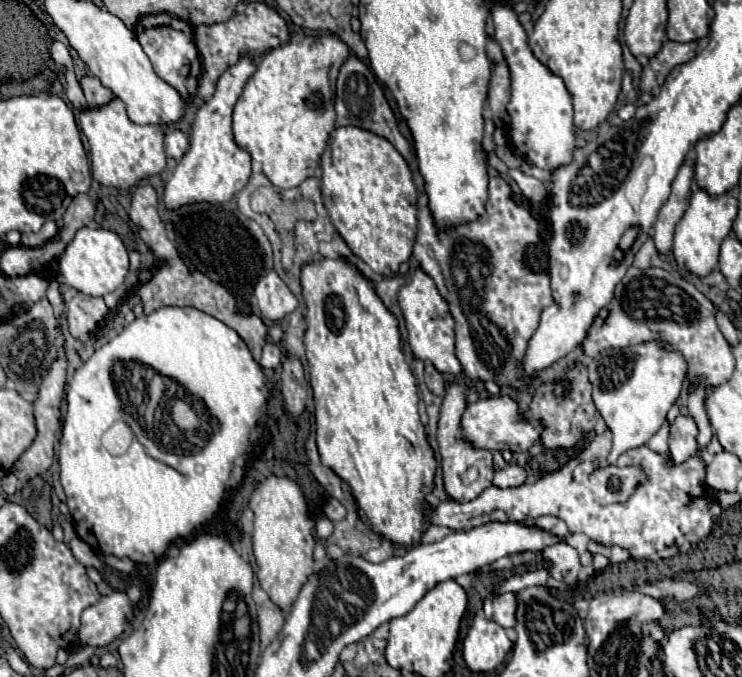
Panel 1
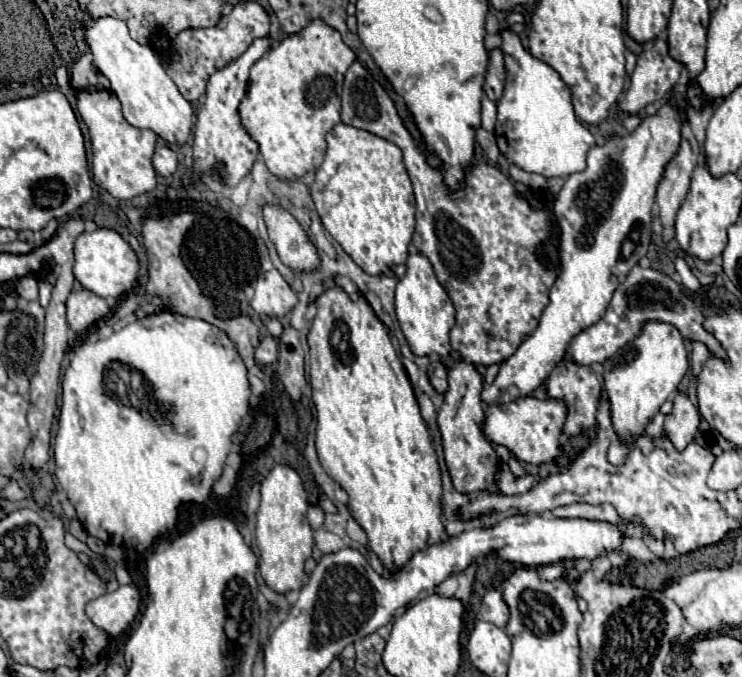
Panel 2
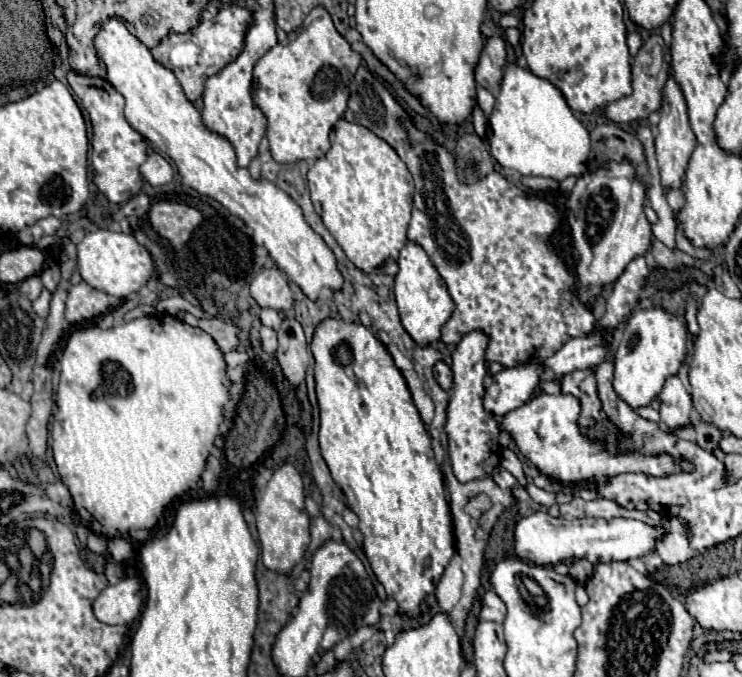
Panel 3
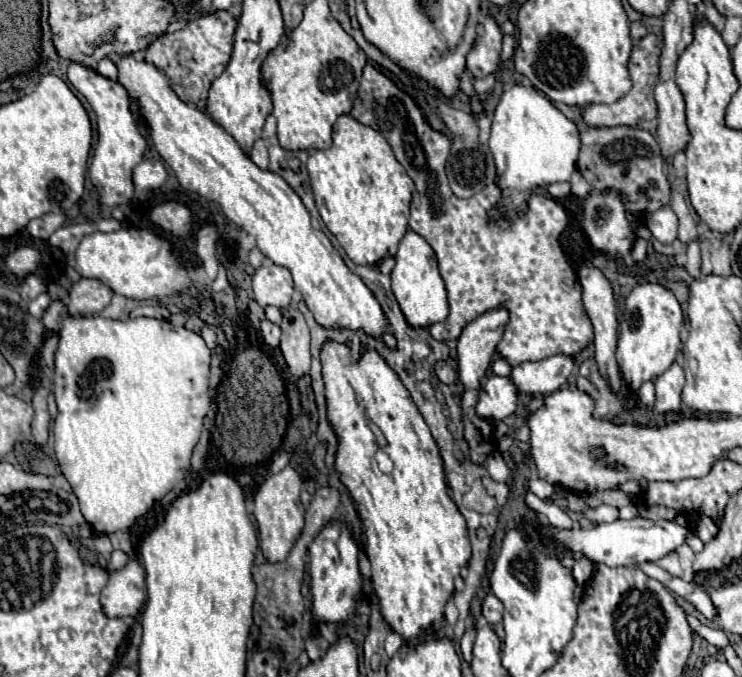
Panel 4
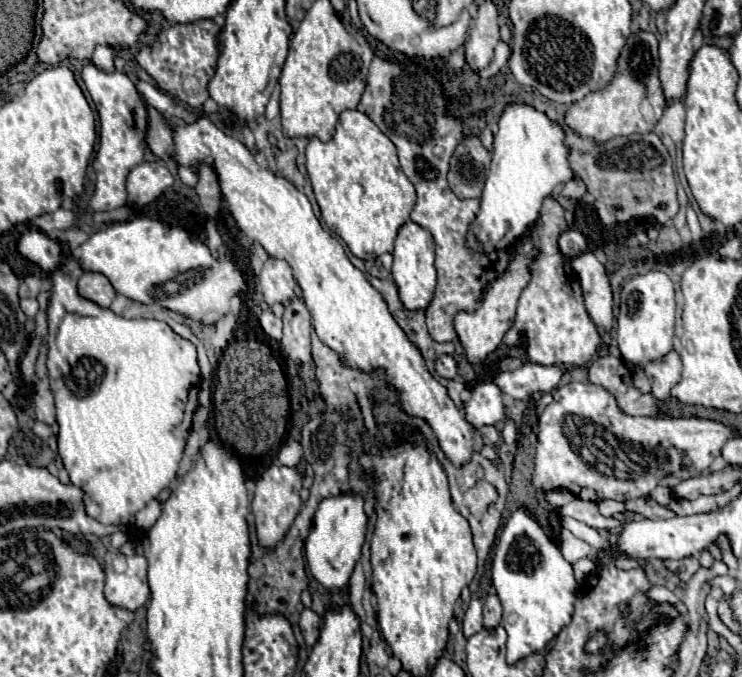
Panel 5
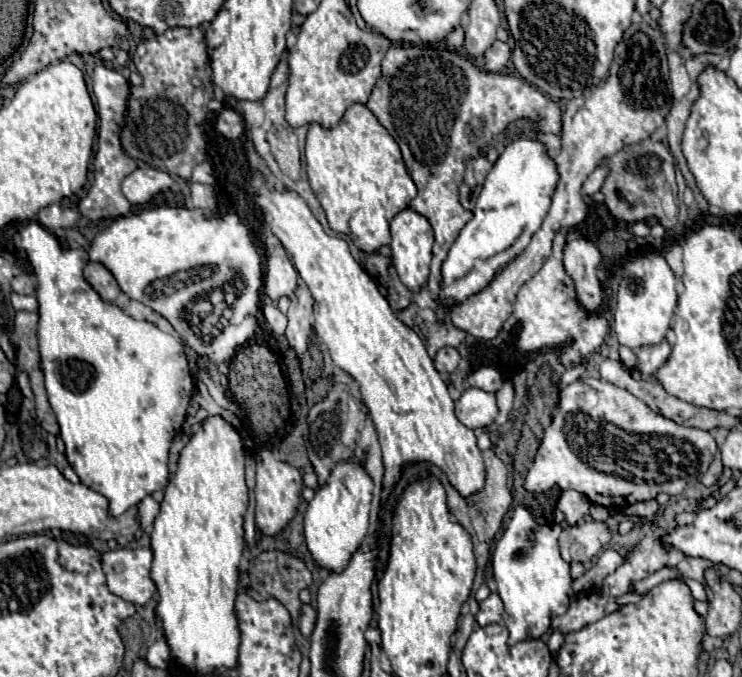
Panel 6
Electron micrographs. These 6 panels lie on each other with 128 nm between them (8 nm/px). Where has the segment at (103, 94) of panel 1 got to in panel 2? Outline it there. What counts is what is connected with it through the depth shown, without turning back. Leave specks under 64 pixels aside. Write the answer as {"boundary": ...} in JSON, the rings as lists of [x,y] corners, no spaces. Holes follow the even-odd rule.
{"boundary":[[[86,52],[72,68],[70,84],[76,90],[110,90],[108,80],[92,66],[92,54]]]}

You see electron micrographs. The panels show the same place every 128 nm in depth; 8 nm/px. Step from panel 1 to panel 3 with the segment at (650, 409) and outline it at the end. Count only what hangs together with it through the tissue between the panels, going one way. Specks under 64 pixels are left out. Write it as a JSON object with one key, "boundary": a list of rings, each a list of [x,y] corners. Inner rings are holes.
{"boundary":[[[664,308],[638,310],[622,332],[622,342],[614,354],[614,392],[632,410],[648,406],[664,388],[670,376],[676,376],[686,360],[686,328]]]}

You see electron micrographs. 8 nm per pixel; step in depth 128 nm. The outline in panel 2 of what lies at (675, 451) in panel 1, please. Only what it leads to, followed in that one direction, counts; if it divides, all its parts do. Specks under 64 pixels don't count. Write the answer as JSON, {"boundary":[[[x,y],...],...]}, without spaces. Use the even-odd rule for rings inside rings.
{"boundary":[[[676,392],[674,396],[674,410],[672,414],[666,416],[666,434],[674,448],[680,452],[684,450],[690,442],[694,442],[700,426],[700,416],[694,404],[688,400],[688,396]]]}

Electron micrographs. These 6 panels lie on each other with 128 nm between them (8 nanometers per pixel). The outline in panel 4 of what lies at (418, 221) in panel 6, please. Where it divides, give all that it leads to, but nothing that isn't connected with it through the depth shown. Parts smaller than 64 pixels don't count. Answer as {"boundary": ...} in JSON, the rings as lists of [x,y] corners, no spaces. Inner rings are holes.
{"boundary":[[[408,230],[406,236],[400,240],[396,252],[396,266],[392,270],[392,292],[400,304],[406,322],[412,328],[428,328],[436,322],[442,322],[448,316],[446,286],[438,272],[436,254],[432,252],[430,244],[412,230]]]}

